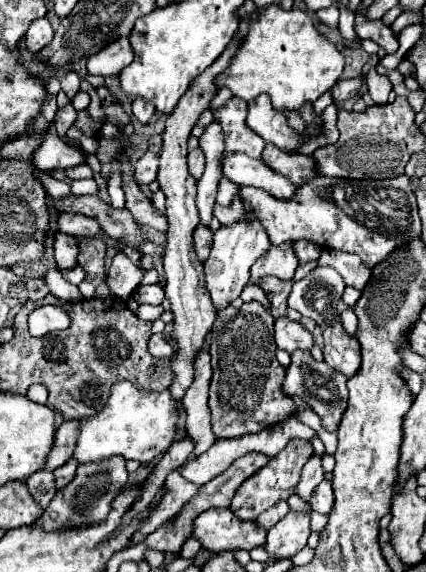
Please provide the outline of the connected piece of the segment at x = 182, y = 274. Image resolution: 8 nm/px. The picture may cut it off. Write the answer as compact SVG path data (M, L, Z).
M242 23L238 29L238 35L230 41L228 49L214 61L204 73L200 73L190 89L182 95L182 101L174 109L174 113L166 119L166 129L164 129L164 145L160 151L160 169L158 169L158 183L160 189L166 193L166 217L168 217L168 231L166 231L166 253L164 253L164 271L166 271L166 299L170 301L170 311L174 315L174 333L172 339L176 341L176 351L174 357L170 359L170 369L174 375L174 381L170 383L168 391L170 395L180 401L188 387L194 381L194 361L198 351L202 351L204 339L212 329L212 323L216 319L216 309L210 301L210 295L204 287L204 273L202 273L202 263L198 261L194 253L194 243L192 243L192 233L198 227L198 209L196 209L196 179L190 177L188 165L186 165L186 141L190 137L190 131L198 119L198 115L210 107L210 99L216 95L214 79L218 73L222 73L228 67L228 61L238 47L242 35L248 31L248 23Z

